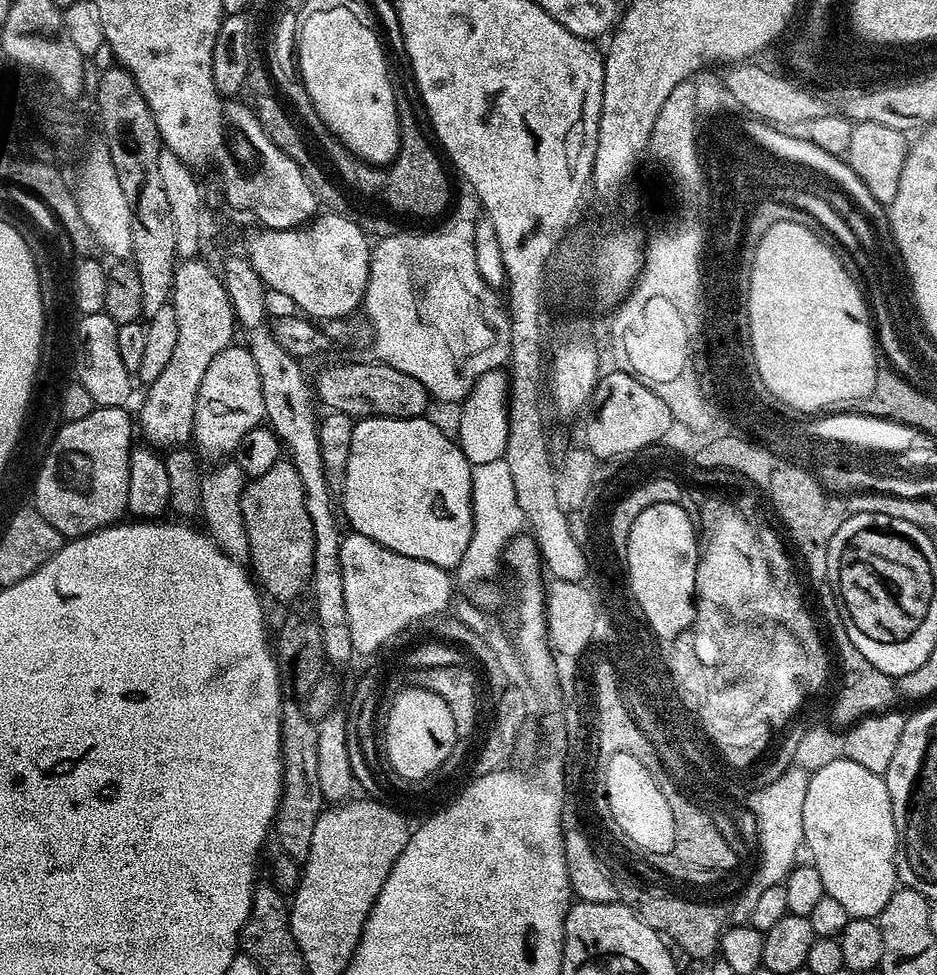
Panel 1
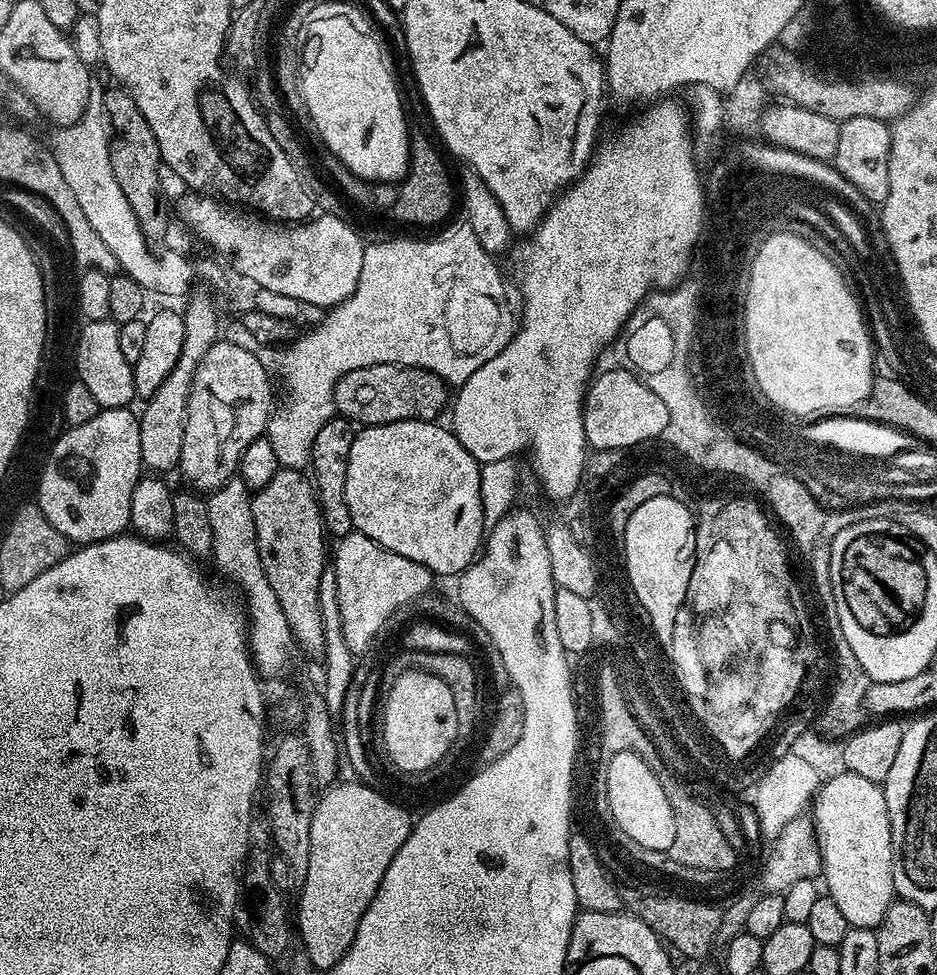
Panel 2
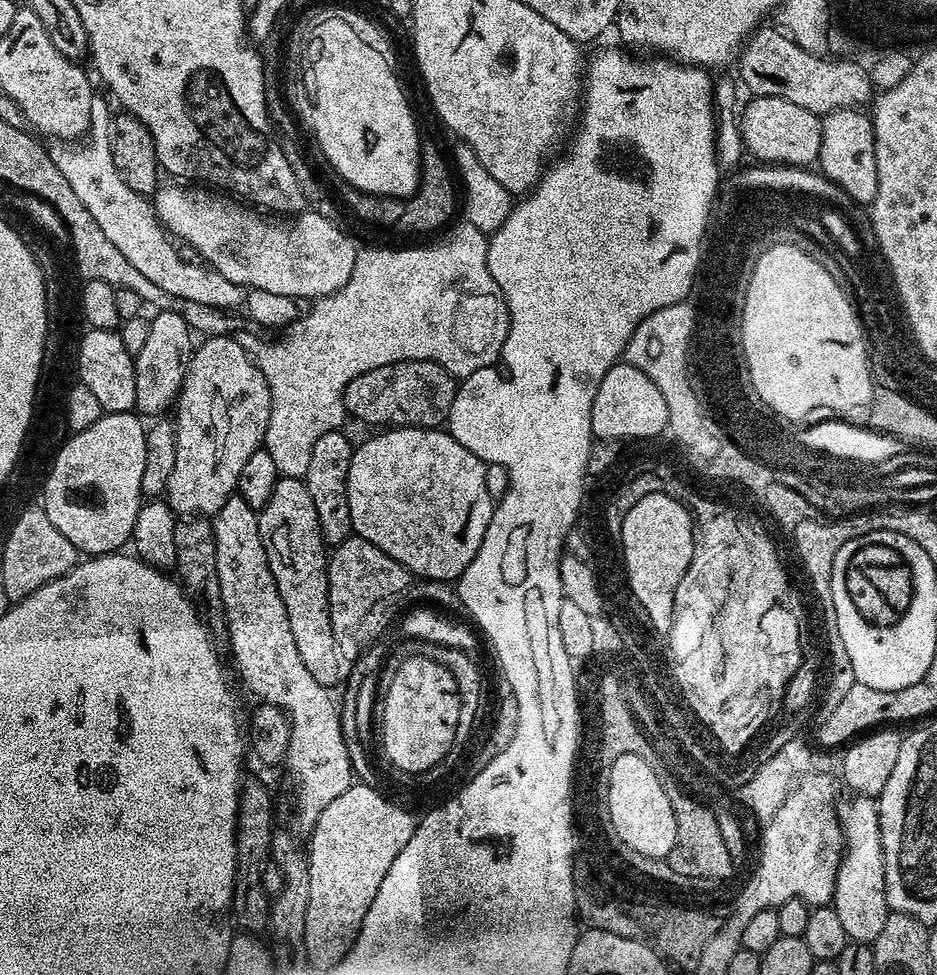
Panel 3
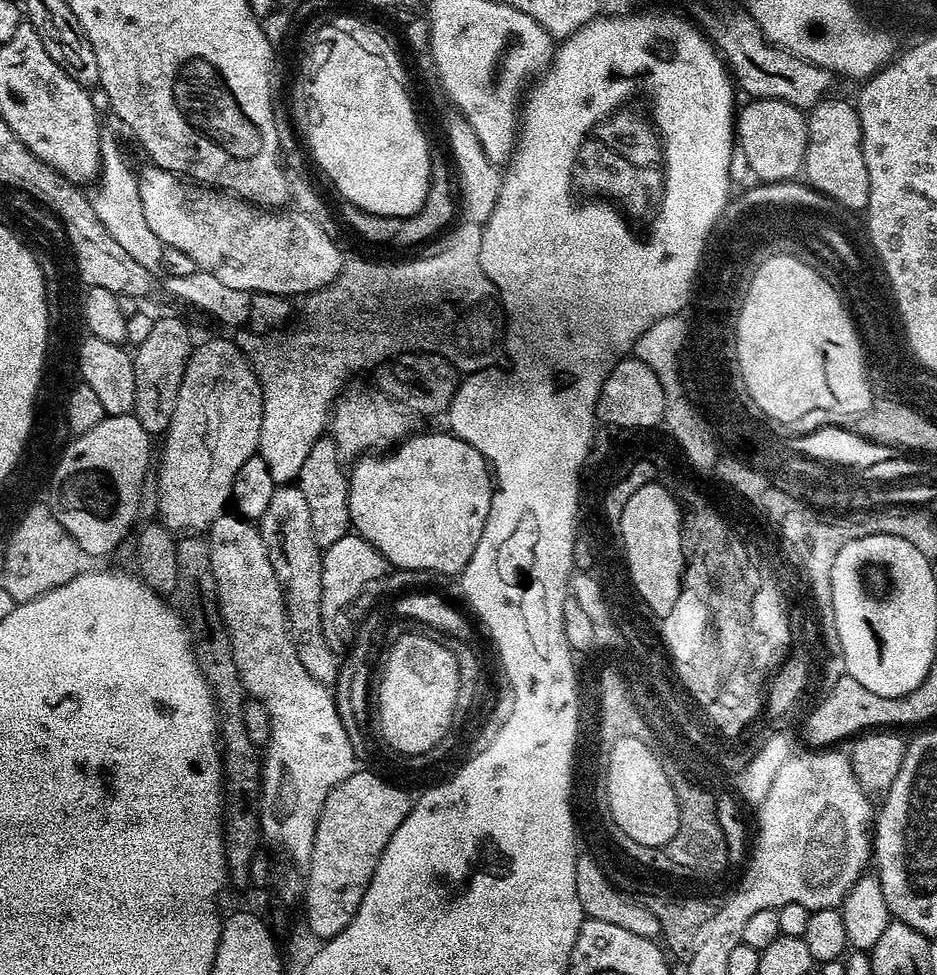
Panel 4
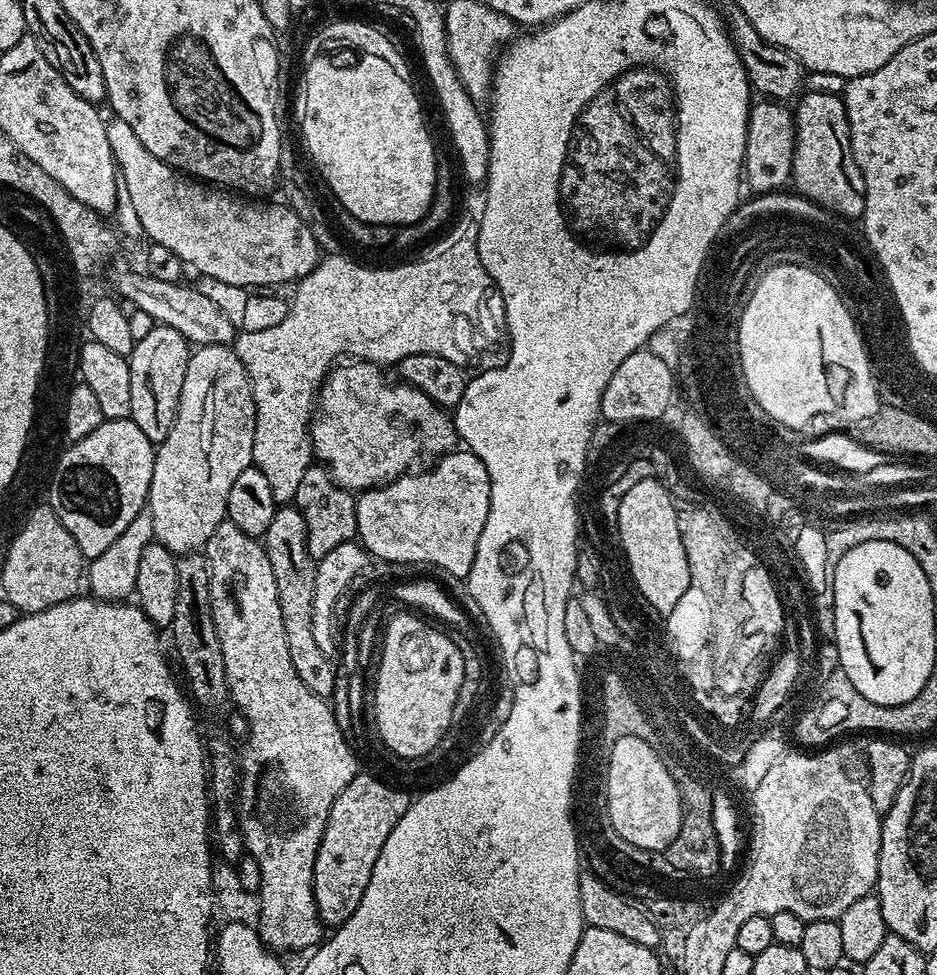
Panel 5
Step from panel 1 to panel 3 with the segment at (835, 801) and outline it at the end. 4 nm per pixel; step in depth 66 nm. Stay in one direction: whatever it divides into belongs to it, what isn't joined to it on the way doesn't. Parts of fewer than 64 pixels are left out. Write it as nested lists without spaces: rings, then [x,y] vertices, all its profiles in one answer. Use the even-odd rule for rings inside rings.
[[[856,794],[851,798],[853,800],[842,808],[846,851],[843,860],[840,861],[840,869],[836,875],[836,892],[830,904],[842,921],[849,941],[871,942],[878,938],[878,934],[882,934],[882,926],[886,926],[886,918],[890,911],[886,902],[886,870],[880,837],[880,810],[877,801],[871,796]]]

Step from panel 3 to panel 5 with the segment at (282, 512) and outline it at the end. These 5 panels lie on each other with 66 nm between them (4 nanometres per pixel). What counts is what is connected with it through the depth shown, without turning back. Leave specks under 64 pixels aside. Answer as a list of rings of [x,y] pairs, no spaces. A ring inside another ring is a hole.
[[[295,506],[277,507],[270,526],[264,531],[262,543],[270,558],[270,570],[274,570],[274,582],[278,586],[278,606],[282,606],[282,626],[286,626],[286,646],[290,646],[290,662],[294,662],[298,678],[302,678],[302,682],[311,692],[325,698],[331,697],[336,685],[336,670],[333,661],[328,660],[322,650],[318,650],[318,645],[314,642],[314,630],[310,626],[310,614],[314,614],[316,560],[308,552],[306,522],[300,509]]]

